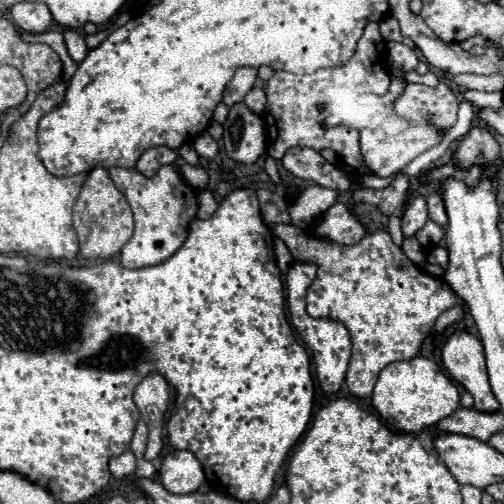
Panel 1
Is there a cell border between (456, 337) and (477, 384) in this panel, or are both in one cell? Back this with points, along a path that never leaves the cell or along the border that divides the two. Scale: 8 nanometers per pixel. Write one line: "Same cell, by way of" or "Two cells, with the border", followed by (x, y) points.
Same cell, by way of (472, 362)

